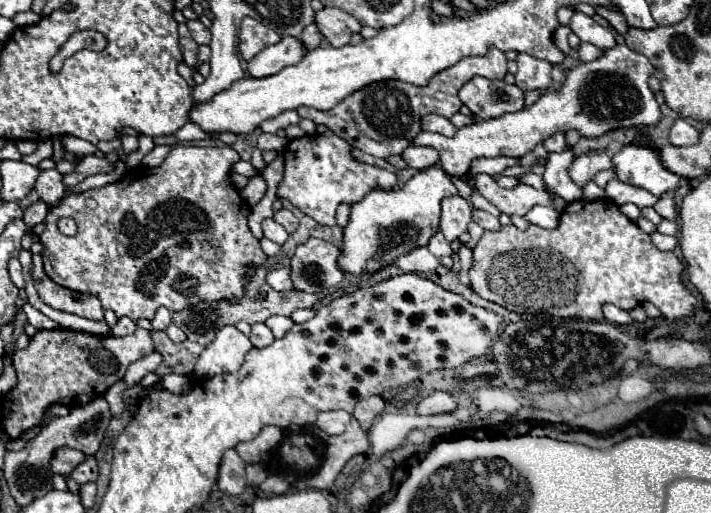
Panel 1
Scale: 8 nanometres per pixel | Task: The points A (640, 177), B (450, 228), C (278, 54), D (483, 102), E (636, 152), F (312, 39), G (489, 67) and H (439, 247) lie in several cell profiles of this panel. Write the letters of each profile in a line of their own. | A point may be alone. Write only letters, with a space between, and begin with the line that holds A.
A E
B
C
D
F
G
H

